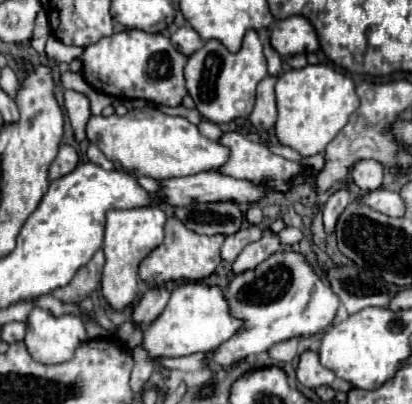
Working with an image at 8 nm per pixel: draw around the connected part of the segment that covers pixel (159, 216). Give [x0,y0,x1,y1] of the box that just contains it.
[101,204,167,310]

